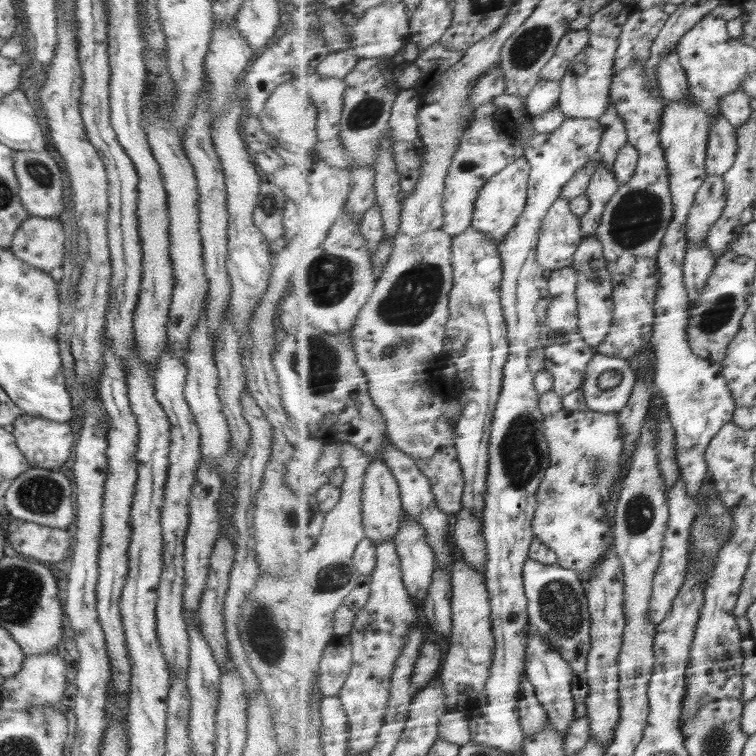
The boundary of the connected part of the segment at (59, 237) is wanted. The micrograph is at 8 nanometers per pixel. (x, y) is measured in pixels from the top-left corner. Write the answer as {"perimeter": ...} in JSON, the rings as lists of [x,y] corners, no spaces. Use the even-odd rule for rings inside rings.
{"perimeter":[[[29,215],[14,233],[10,249],[22,262],[49,272],[63,265],[66,234],[58,218]]]}

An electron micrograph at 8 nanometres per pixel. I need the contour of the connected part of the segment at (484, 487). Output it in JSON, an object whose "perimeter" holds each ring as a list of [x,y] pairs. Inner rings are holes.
{"perimeter":[[[472,225],[455,238],[453,262],[455,288],[451,292],[451,319],[447,336],[452,339],[452,361],[459,373],[464,393],[464,412],[455,428],[459,461],[464,468],[466,492],[464,509],[477,514],[483,525],[488,508],[488,479],[491,468],[491,443],[496,409],[502,398],[506,366],[512,354],[511,339],[502,299],[504,263],[499,244],[484,231]]]}

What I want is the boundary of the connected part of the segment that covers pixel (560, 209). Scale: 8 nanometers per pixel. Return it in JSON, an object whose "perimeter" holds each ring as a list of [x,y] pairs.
{"perimeter":[[[560,197],[543,222],[539,261],[552,271],[573,266],[575,254],[584,242],[583,220],[571,209],[571,200]]]}

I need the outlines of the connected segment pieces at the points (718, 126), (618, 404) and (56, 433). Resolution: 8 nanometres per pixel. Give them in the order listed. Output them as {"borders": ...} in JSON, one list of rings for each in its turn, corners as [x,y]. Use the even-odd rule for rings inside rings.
{"borders":[[[[722,115],[711,126],[707,169],[710,175],[724,175],[735,166],[739,154],[737,128]]],[[[598,352],[590,362],[582,390],[588,407],[600,412],[620,412],[626,409],[634,393],[638,375],[628,359]]],[[[24,413],[16,418],[11,433],[32,468],[58,471],[70,458],[74,435],[69,424],[60,424]]]]}

